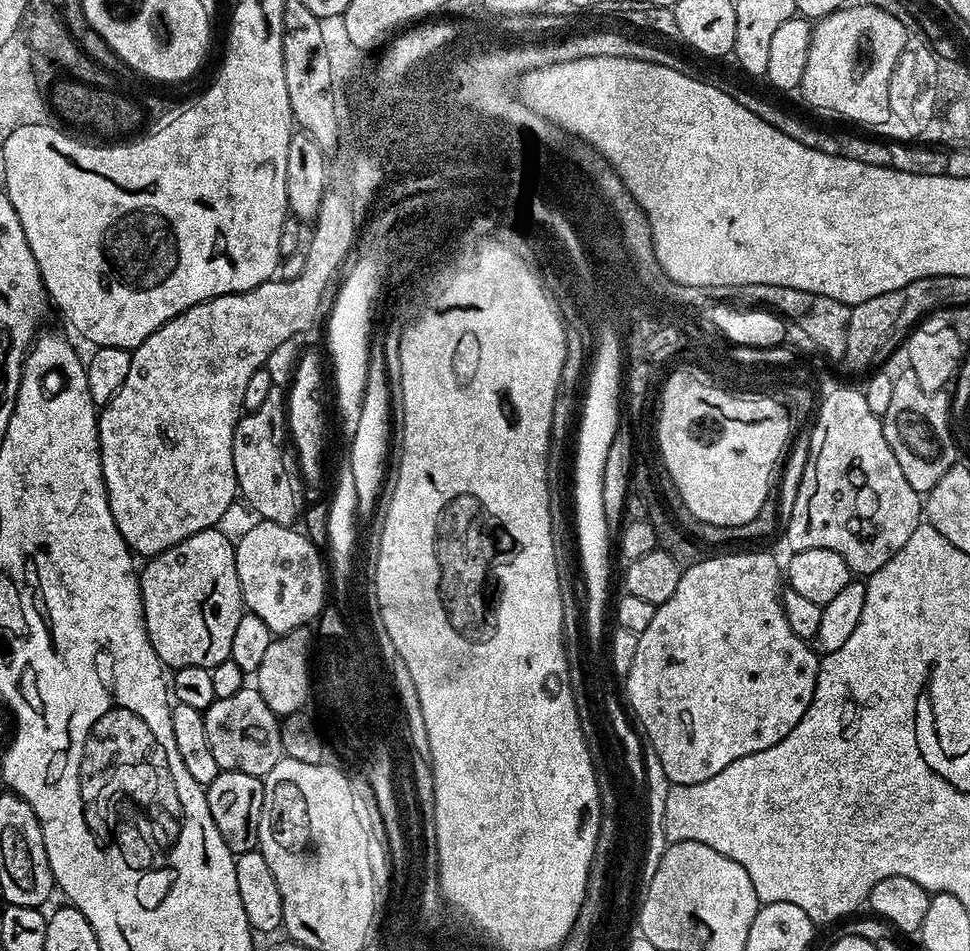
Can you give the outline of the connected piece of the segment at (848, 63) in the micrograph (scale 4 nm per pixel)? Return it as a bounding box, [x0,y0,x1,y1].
[798,2,909,124]

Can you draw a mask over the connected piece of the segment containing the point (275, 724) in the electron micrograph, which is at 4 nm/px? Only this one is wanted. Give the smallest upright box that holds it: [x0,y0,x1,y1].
[203,686,284,778]

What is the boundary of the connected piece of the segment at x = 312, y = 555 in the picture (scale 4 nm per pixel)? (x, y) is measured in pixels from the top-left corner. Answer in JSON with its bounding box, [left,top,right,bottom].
[236,519,326,634]

